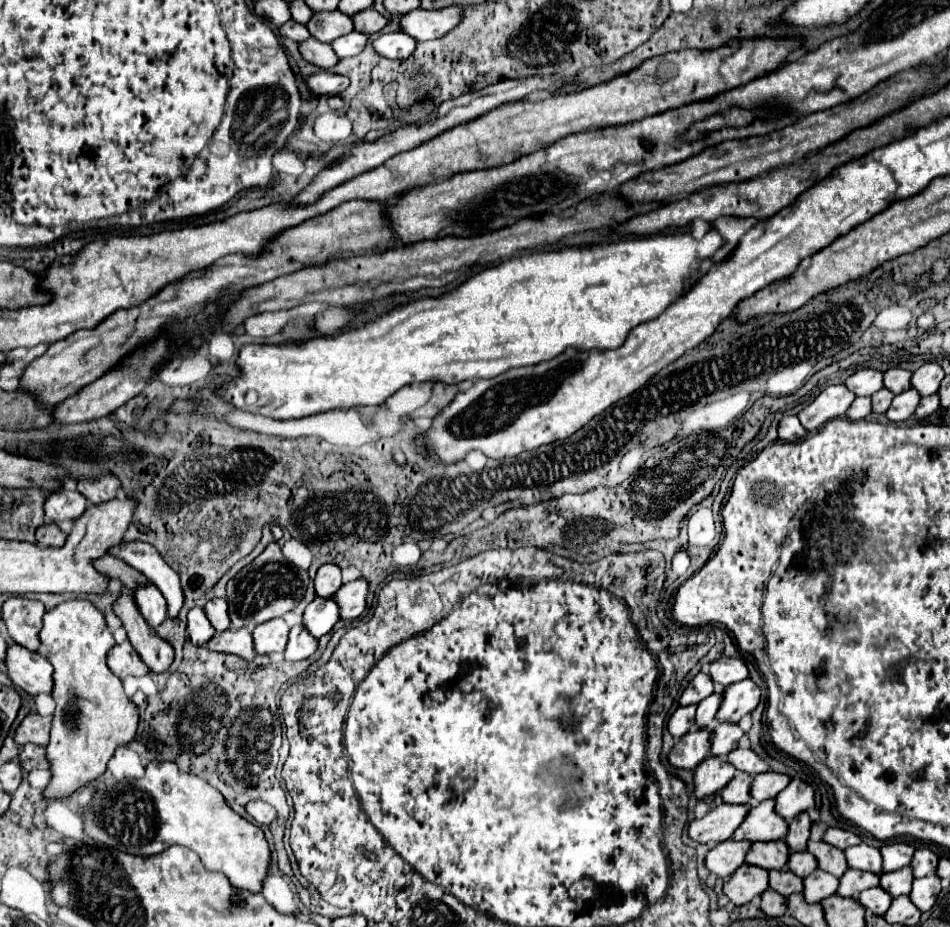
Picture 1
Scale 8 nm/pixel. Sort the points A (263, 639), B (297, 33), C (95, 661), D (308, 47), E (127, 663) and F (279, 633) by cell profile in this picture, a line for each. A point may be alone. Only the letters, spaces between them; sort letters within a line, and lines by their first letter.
A F
B
C
D
E

